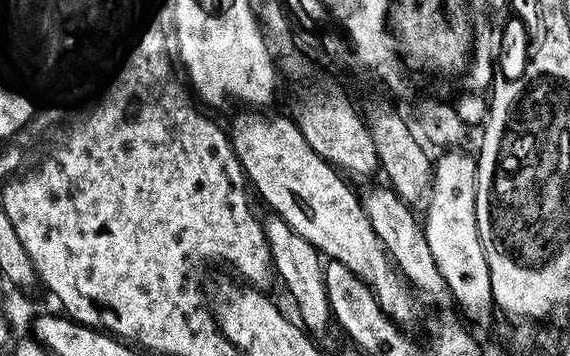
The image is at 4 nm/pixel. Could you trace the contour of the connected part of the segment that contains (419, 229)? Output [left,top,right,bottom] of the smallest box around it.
[359,186,452,303]

